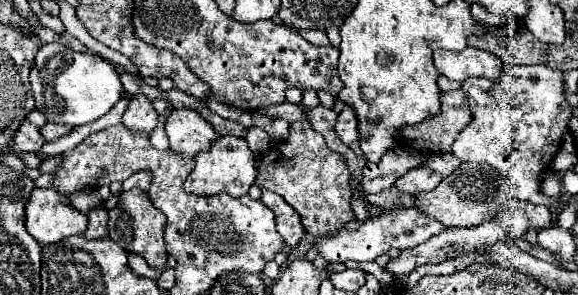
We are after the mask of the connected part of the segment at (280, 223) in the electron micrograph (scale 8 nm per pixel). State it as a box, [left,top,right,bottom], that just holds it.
[262,191,304,247]

